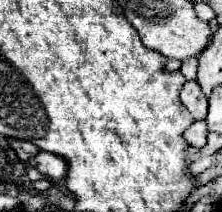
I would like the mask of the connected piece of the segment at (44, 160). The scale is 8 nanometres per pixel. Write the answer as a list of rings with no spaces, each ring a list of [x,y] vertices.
[[[40,151],[36,157],[24,161],[26,167],[34,167],[38,169],[40,173],[52,177],[52,179],[62,179],[66,175],[66,163],[64,159],[52,155],[52,153],[46,153],[46,151]]]

